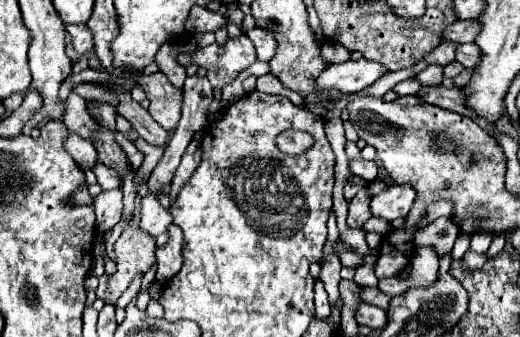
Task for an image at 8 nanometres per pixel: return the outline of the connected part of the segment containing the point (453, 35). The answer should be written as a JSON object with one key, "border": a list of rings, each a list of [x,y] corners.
{"border":[[[466,20],[466,22],[454,22],[452,26],[446,26],[442,32],[444,42],[474,42],[478,36],[478,22]]]}

